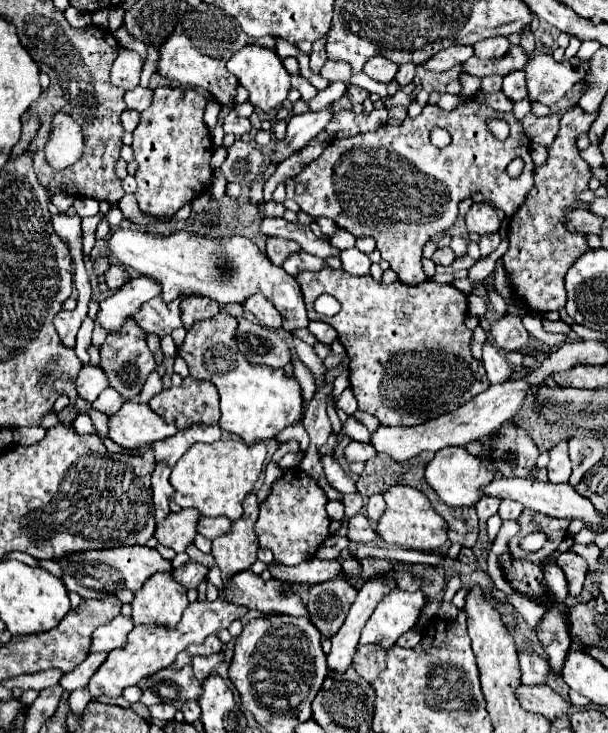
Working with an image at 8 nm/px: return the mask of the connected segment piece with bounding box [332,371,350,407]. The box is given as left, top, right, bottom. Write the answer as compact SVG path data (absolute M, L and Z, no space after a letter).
M345 371L339 374L339 376L337 376L337 378L335 379L334 388L332 391L334 407L335 407L336 401L338 400L339 395L349 386L350 386L349 372Z

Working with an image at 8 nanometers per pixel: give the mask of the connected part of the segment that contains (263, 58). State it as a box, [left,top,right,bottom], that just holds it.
[227,44,291,112]

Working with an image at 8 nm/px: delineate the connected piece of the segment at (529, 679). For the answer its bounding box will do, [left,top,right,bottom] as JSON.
[519,650,549,686]

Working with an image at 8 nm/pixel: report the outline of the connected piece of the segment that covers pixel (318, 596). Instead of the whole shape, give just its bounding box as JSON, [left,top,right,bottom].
[307,578,357,636]

